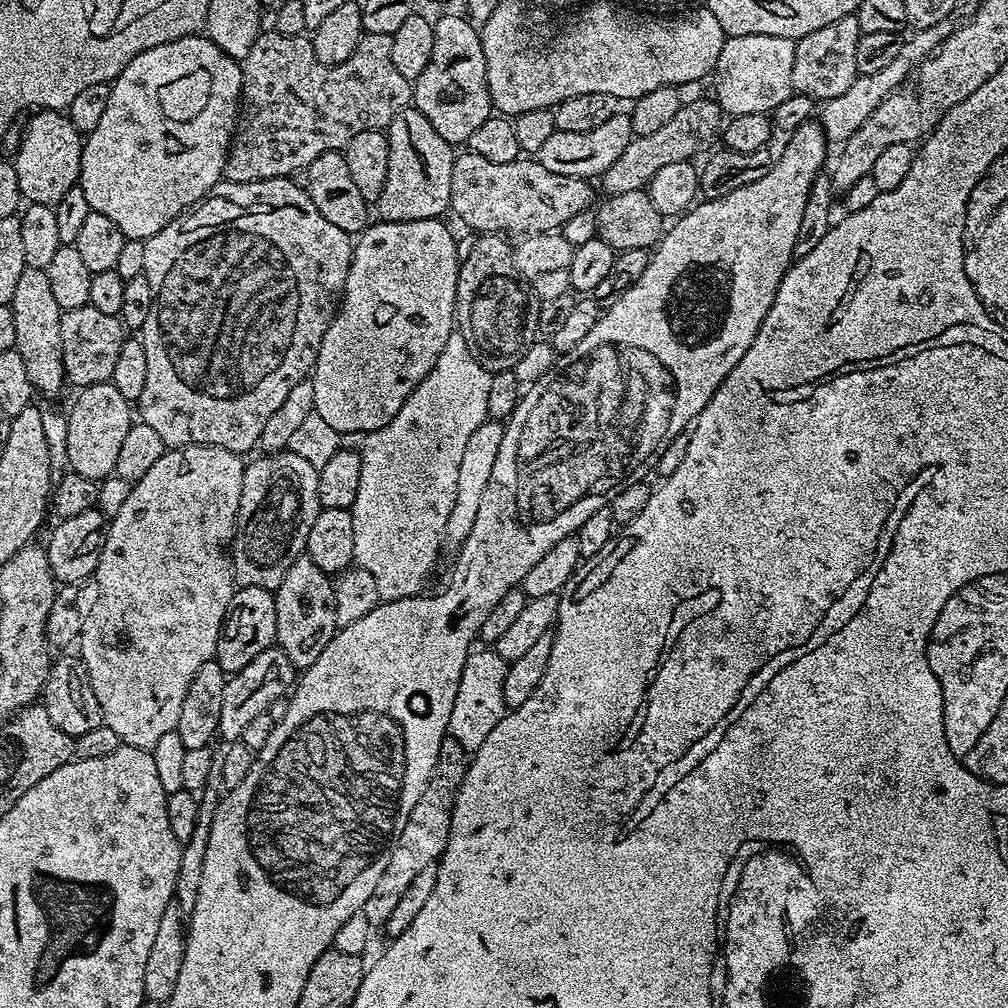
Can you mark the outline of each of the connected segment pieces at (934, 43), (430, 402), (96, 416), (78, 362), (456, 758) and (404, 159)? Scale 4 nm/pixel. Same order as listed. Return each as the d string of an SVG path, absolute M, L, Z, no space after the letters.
M944 22L934 28L922 28L913 31L911 33L913 36L904 40L904 45L898 54L898 58L894 58L894 62L890 62L890 66L878 70L878 74L859 75L846 94L823 101L818 108L818 123L823 128L825 137L833 145L839 146L843 144L846 138L850 138L850 134L854 134L854 130L858 130L858 126L862 126L862 122L866 122L866 118L870 118L870 114L874 114L874 110L878 110L880 103L891 92L896 91L901 84L911 77L916 65L921 64L924 59L931 56L939 48L940 43L942 43L949 31L949 25Z
M453 334L442 346L438 362L418 382L418 386L402 402L402 410L378 430L363 437L364 448L359 449L362 458L362 478L358 485L358 498L350 509L354 518L355 567L374 574L381 601L401 600L407 596L419 596L425 591L424 583L436 568L440 556L440 544L445 543L446 518L454 507L454 493L458 490L458 466L470 434L489 419L486 397L490 395L490 374L470 354L466 338Z
M75 397L70 408L64 427L69 469L90 480L102 481L115 473L119 448L122 447L129 426L134 422L133 413L132 416L130 414L131 405L129 401L80 402Z
M87 304L81 308L75 308L69 312L61 311L60 314L60 356L64 364L64 374L67 383L71 383L76 390L94 386L96 383L106 383L111 381L114 374L114 366L117 365L118 354L122 351L123 342L126 339L124 328L120 325L119 315L111 316L102 314L101 310L96 310L94 305Z
M445 738L440 747L440 757L436 759L436 765L430 774L428 784L422 790L422 794L390 854L390 862L386 866L382 878L378 878L378 886L374 890L374 894L370 894L370 898L366 898L362 909L366 922L370 922L373 926L384 926L390 918L390 914L397 908L398 902L401 901L402 894L406 893L410 882L413 882L426 866L439 861L440 856L446 850L446 842L450 834L452 807L456 801L456 792L462 786L462 778L466 774L469 763L470 760L465 755L464 748L458 746L456 740Z
M415 106L404 107L389 122L386 135L389 144L389 170L386 173L385 185L382 186L380 199L374 204L375 211L376 209L380 211L379 219L381 221L389 220L390 222L418 222L419 220L434 220L443 217L445 215L443 212L447 213L450 208L450 174L454 174L454 162L456 161L453 145L448 144L446 138L442 138L442 134L438 134L438 130L434 130L434 126L430 126L428 119Z

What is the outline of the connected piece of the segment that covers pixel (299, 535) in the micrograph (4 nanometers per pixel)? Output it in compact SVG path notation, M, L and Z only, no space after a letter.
M290 451L257 455L257 460L248 460L242 474L242 498L238 502L236 515L236 535L230 541L230 559L235 583L242 588L258 586L270 593L275 593L277 586L286 578L286 570L294 566L300 556L305 555L310 526L314 526L314 518L320 513L318 498L318 470L298 458L298 454Z

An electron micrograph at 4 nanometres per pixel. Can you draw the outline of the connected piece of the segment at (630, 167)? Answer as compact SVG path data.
M715 99L692 100L681 103L678 114L666 122L666 126L654 130L654 134L645 136L633 136L630 146L622 150L618 162L610 166L602 177L605 193L608 196L614 194L626 194L630 190L647 189L648 183L662 170L665 166L671 166L673 162L682 162L683 160L692 160L696 155L711 142L717 139L718 133L722 128L722 113L719 104Z

